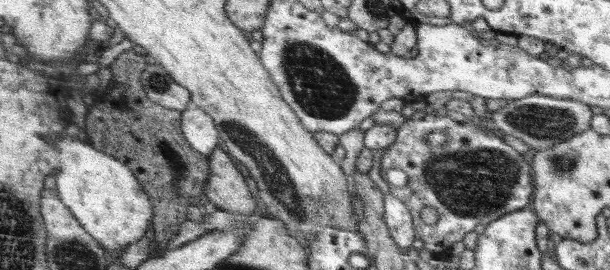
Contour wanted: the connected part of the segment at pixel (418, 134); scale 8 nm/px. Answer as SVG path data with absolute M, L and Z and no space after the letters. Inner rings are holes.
M426 115L419 121L408 119L383 156L380 173L384 180L388 169L402 169L408 175L406 186L397 187L387 182L390 194L408 205L414 218L415 236L422 239L424 249L433 254L450 251L455 243L474 231L476 225L487 226L499 217L526 207L535 193L533 171L518 151L472 123L458 123L447 116ZM434 132L447 137L443 146L428 141L427 135ZM424 207L437 210L436 223L424 223L421 218Z

